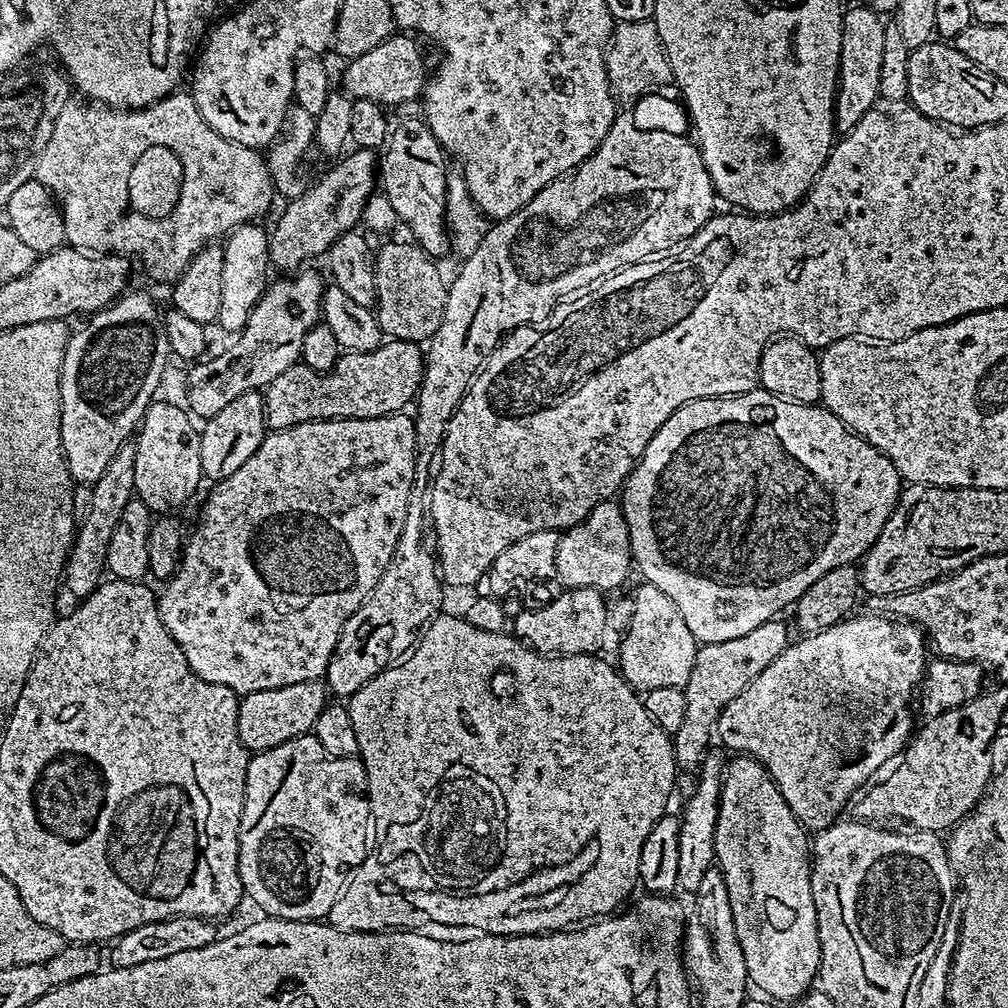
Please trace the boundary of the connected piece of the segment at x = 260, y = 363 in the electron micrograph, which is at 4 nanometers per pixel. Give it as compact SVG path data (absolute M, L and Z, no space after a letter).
M300 270L287 278L280 278L284 280L277 284L276 281L269 283L246 326L233 339L236 341L213 360L205 359L189 367L192 369L184 380L182 404L197 421L208 420L242 394L267 388L270 381L278 378L278 374L292 368L301 359L306 336L321 323L320 303L326 287L318 273L308 271Z

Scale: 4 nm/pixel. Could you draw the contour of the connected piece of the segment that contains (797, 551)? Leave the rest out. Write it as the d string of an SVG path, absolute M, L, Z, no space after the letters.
M757 386L750 392L744 392L740 396L721 396L710 400L692 400L688 404L684 404L674 414L670 414L667 422L660 427L658 434L654 434L654 438L646 446L646 450L636 461L636 468L630 475L622 489L622 507L624 509L624 517L628 523L630 530L630 542L632 543L632 558L635 567L640 568L640 572L644 575L643 579L649 584L658 586L658 590L662 590L662 594L666 594L666 598L670 598L670 602L674 602L674 606L678 606L678 611L682 613L682 618L686 618L686 626L690 626L690 634L694 634L694 638L700 644L709 644L710 642L726 642L726 638L742 638L742 634L750 634L750 630L754 630L754 626L762 626L767 620L773 619L784 607L795 605L796 599L803 592L810 590L810 586L814 586L814 582L818 582L818 578L822 578L830 570L834 570L843 564L855 565L857 561L867 552L868 547L878 538L878 534L882 534L882 526L886 526L886 522L890 518L890 514L896 509L896 501L899 500L902 491L902 481L898 470L894 466L894 462L890 462L890 458L880 452L874 446L870 446L862 437L856 435L851 428L845 428L843 422L835 416L833 412L829 412L823 406L816 404L796 404L793 400L783 400L781 396L772 396L764 391L763 388Z

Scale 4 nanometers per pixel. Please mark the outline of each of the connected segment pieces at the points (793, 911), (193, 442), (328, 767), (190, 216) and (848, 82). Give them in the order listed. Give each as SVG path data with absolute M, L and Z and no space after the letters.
M740 754L735 759L722 776L715 863L726 878L726 890L730 890L734 930L746 958L749 981L773 1001L795 1002L813 987L820 971L820 939L810 886L810 836L790 806L786 806L786 798L782 798L772 775L751 756Z
M157 399L149 404L144 412L144 418L138 425L134 436L136 453L134 454L134 486L135 495L154 514L172 514L175 508L180 508L196 492L200 480L204 476L202 470L202 454L200 453L200 434L193 417L179 403L167 404L166 401Z
M311 734L299 736L290 742L282 742L282 746L274 746L265 752L255 753L248 761L248 773L246 774L246 790L244 791L244 805L242 806L242 818L240 819L240 880L244 883L244 891L247 899L253 900L258 907L261 908L261 913L267 914L269 917L277 920L319 920L323 921L327 917L330 906L334 906L334 902L340 897L340 893L344 891L345 883L350 873L359 866L360 863L370 854L370 840L368 844L368 824L370 828L370 809L368 806L368 779L366 778L366 770L364 769L363 760L351 756L350 758L334 758L330 754L326 754L326 750L322 750L322 742L318 742L318 738Z
M177 90L165 100L151 104L148 108L110 108L95 102L81 102L72 98L66 106L62 106L62 114L58 114L58 122L54 122L54 131L50 134L50 142L46 142L46 150L36 163L35 179L39 180L42 186L46 186L56 198L60 206L60 213L64 216L64 239L71 247L81 249L89 254L115 254L126 256L133 261L140 260L140 264L156 280L168 280L175 282L184 273L184 268L209 242L219 241L227 237L228 233L240 224L255 221L272 204L274 197L274 185L272 176L268 172L268 165L265 157L257 149L247 148L241 144L230 142L218 134L202 118L198 106L192 101L187 91Z
M849 7L842 22L840 51L840 83L836 90L836 131L843 134L854 130L858 122L877 103L882 74L882 42L884 25L881 13L872 8Z

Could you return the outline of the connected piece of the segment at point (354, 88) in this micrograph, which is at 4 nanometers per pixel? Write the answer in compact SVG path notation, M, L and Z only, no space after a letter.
M393 34L383 40L374 50L351 57L344 72L343 91L357 100L369 100L381 106L404 104L421 95L430 75L430 68L424 65L424 52L408 34Z

